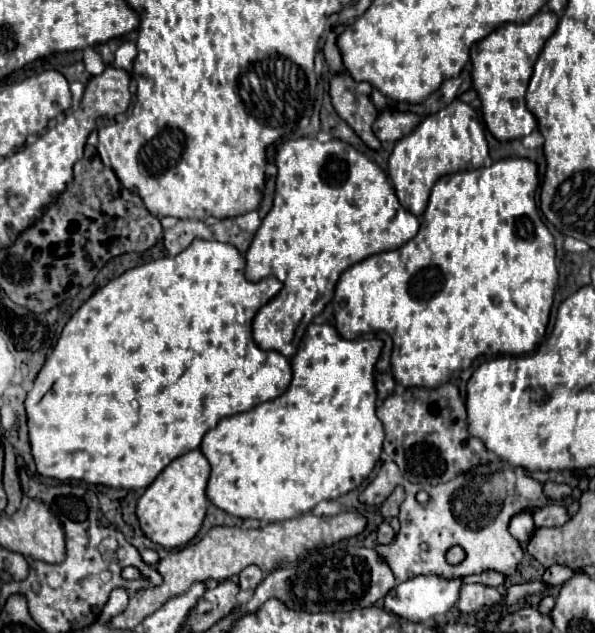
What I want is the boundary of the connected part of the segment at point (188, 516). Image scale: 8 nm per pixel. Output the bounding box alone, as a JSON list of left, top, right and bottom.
[136,450,210,548]

